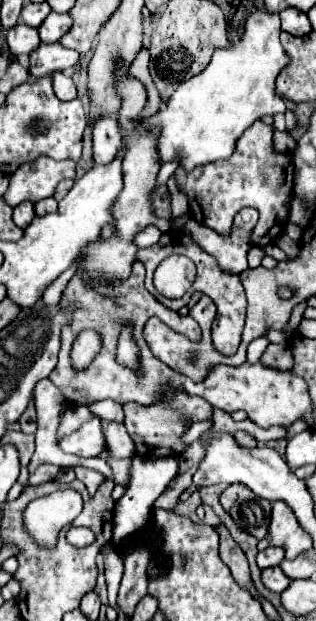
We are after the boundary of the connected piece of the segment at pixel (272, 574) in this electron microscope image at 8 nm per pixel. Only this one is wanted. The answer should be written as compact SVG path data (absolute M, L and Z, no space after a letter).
M274 566L274 568L264 568L262 570L262 582L272 592L284 592L290 584L290 578L282 572L280 566Z

